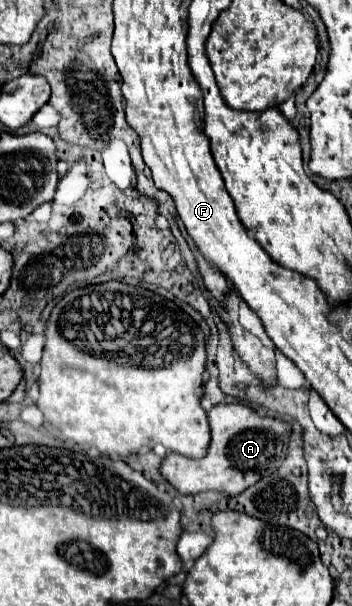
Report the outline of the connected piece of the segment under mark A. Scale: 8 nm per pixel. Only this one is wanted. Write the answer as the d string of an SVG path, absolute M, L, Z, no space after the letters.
M217 404L209 412L211 422L211 446L205 458L191 460L181 454L167 454L161 466L161 474L181 494L199 494L217 490L227 496L243 492L253 486L261 476L271 474L285 458L289 444L289 422L281 418L259 416L245 404Z

